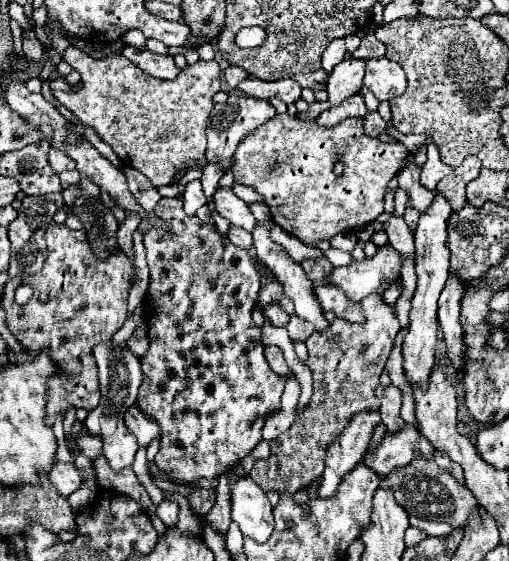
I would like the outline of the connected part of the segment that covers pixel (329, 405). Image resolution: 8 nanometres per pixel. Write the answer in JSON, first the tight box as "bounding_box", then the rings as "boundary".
{"bounding_box":[249,294,399,492],"boundary":[[[371,294],[361,300],[363,312],[365,312],[365,322],[363,324],[351,324],[339,318],[336,318],[331,326],[323,332],[317,332],[317,336],[307,338],[307,352],[309,358],[305,364],[309,366],[313,374],[313,394],[303,408],[301,414],[297,414],[297,420],[291,424],[287,432],[271,440],[271,456],[267,460],[257,460],[255,466],[251,468],[249,476],[265,490],[275,490],[275,492],[297,492],[299,488],[307,486],[311,480],[319,478],[323,474],[325,466],[325,454],[327,454],[327,444],[333,442],[343,428],[349,424],[349,420],[359,412],[367,408],[379,408],[379,400],[375,396],[375,388],[379,384],[379,376],[385,368],[385,362],[391,354],[395,336],[399,332],[399,320],[393,314],[393,306],[387,306],[379,294]]]}

